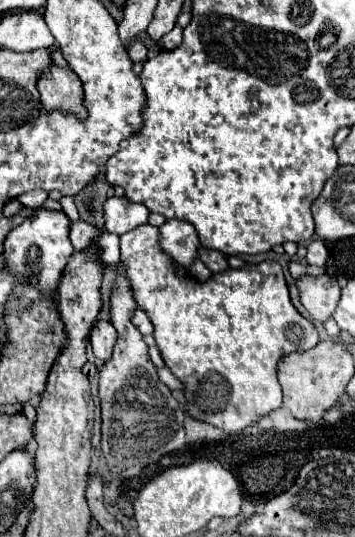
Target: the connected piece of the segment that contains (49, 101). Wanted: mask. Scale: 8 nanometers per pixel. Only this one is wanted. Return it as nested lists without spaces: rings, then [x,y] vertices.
[[[54,65],[40,75],[38,91],[46,111],[70,113],[74,117],[80,117],[80,121],[86,119],[82,81],[74,71]]]

